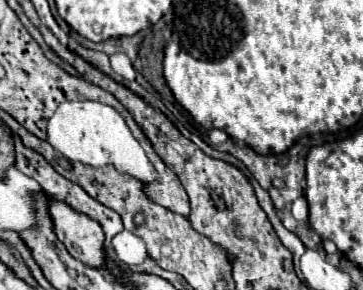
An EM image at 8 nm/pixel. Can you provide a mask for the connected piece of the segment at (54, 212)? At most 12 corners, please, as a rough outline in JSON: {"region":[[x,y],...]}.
{"region":[[49,199],[57,239],[75,259],[103,265],[105,237],[95,219]]}

